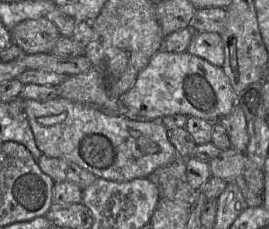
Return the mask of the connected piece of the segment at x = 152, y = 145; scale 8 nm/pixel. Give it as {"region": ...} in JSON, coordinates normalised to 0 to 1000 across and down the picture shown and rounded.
{"region":[[[230,424],[182,441],[93,432],[93,480],[134,633],[164,677],[264,703],[346,755],[361,777],[416,790],[546,777],[572,742],[636,716],[669,681],[632,620],[621,563],[599,524],[517,528],[465,507],[413,507]]]}

